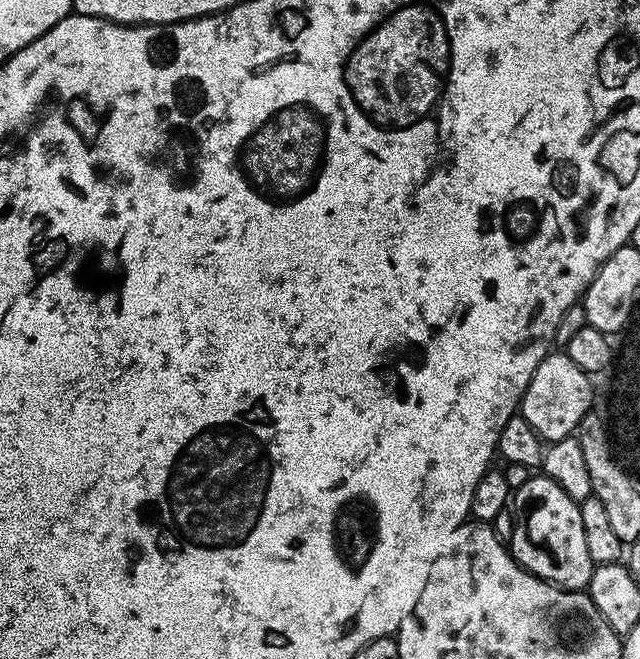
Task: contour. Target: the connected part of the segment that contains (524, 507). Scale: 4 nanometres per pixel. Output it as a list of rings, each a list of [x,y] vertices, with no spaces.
[[[532,474],[521,488],[515,489],[510,508],[515,519],[510,541],[513,558],[530,574],[549,580],[560,588],[587,589],[594,565],[590,550],[586,550],[586,533],[582,531],[578,501],[570,498],[554,478]]]

